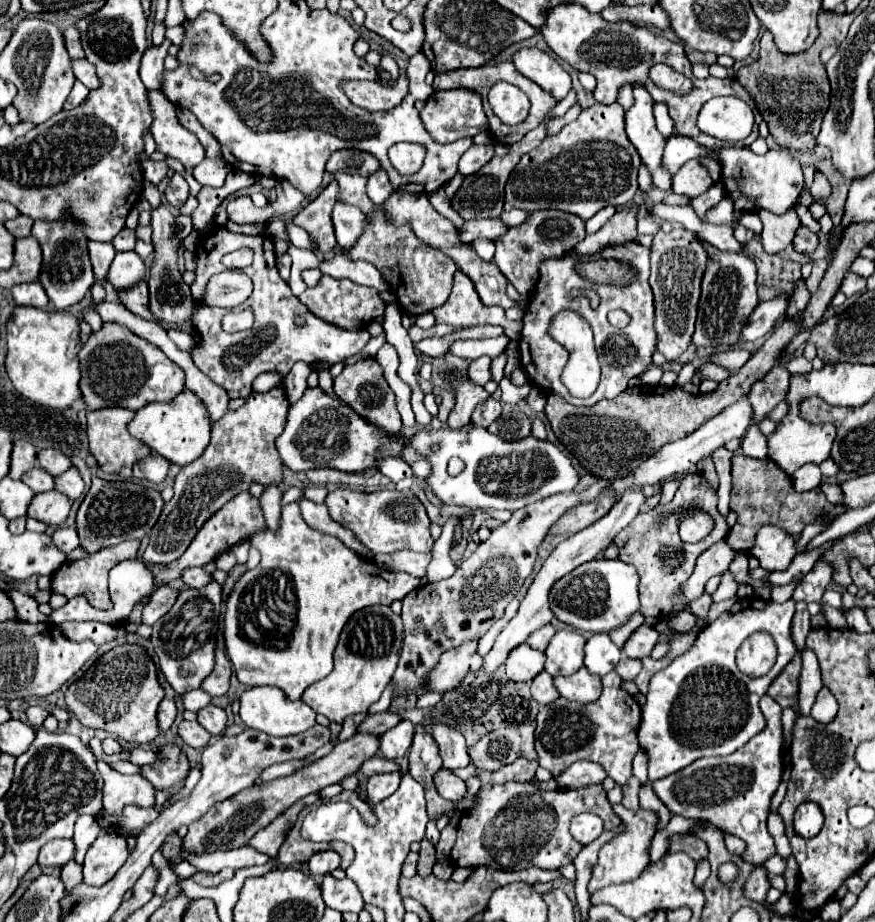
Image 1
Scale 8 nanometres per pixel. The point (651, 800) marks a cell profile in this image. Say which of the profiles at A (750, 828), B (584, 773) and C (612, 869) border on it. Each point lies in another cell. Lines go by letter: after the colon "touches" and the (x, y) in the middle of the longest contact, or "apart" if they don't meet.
A: touches (660, 799)
B: apart
C: touches (655, 813)

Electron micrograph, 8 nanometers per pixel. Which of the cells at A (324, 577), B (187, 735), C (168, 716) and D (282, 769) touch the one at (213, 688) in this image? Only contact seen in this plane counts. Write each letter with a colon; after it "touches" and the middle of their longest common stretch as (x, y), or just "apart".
A: touches (229, 659)
B: apart
C: apart
D: apart

